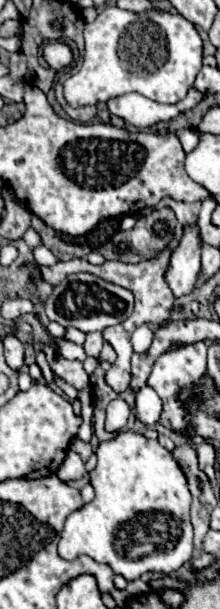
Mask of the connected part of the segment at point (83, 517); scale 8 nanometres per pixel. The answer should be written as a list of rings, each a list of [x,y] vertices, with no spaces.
[[[120,432],[116,434],[116,438],[100,442],[96,456],[98,464],[90,472],[90,484],[94,486],[96,496],[90,504],[84,504],[66,518],[58,542],[58,554],[64,560],[74,560],[76,556],[86,554],[96,562],[108,564],[126,580],[136,580],[146,572],[170,574],[178,570],[192,558],[194,550],[190,524],[190,492],[178,462],[156,440],[148,440],[138,432]]]

